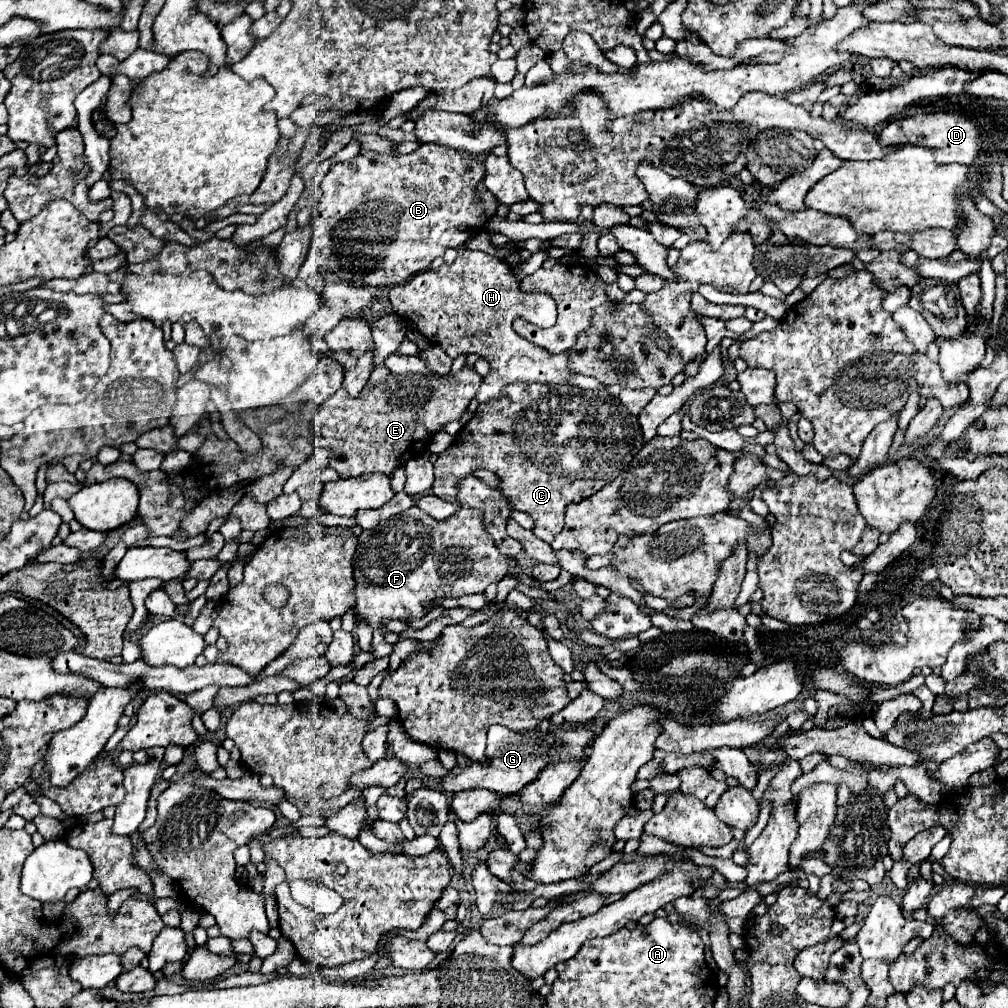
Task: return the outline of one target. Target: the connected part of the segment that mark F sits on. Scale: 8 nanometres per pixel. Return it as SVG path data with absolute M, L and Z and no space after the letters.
M412 506L402 514L384 520L372 530L362 530L358 536L358 546L354 552L354 614L356 622L364 620L374 632L382 632L384 640L398 640L398 632L390 632L384 620L406 620L426 616L428 606L438 598L458 598L474 592L484 592L488 584L500 582L508 574L510 558L500 554L492 542L492 536L484 532L482 514L474 508L462 506L452 518L438 522L432 516L424 514L420 508Z

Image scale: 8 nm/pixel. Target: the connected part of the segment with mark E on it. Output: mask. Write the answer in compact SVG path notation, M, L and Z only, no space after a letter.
M462 368L458 374L448 374L448 376L440 376L440 378L426 378L426 376L422 376L422 374L410 374L410 372L408 372L408 374L392 374L388 382L380 382L380 384L376 384L376 386L366 386L366 388L360 392L358 398L350 398L348 392L346 392L344 388L340 388L332 398L328 398L328 400L320 406L318 414L316 414L314 420L312 420L312 428L316 430L314 444L316 444L316 446L324 446L324 448L334 450L334 456L330 458L330 466L340 474L340 478L360 476L360 474L368 474L368 472L382 472L382 474L388 474L388 476L390 476L390 474L394 472L396 464L404 464L406 460L410 460L412 454L420 454L420 452L416 452L416 448L418 448L416 444L420 444L420 450L422 450L422 448L426 446L426 436L432 436L432 434L434 434L436 430L440 430L446 422L460 420L460 416L462 416L462 412L466 412L470 400L478 394L480 382L482 382L482 378L474 372L474 368Z

